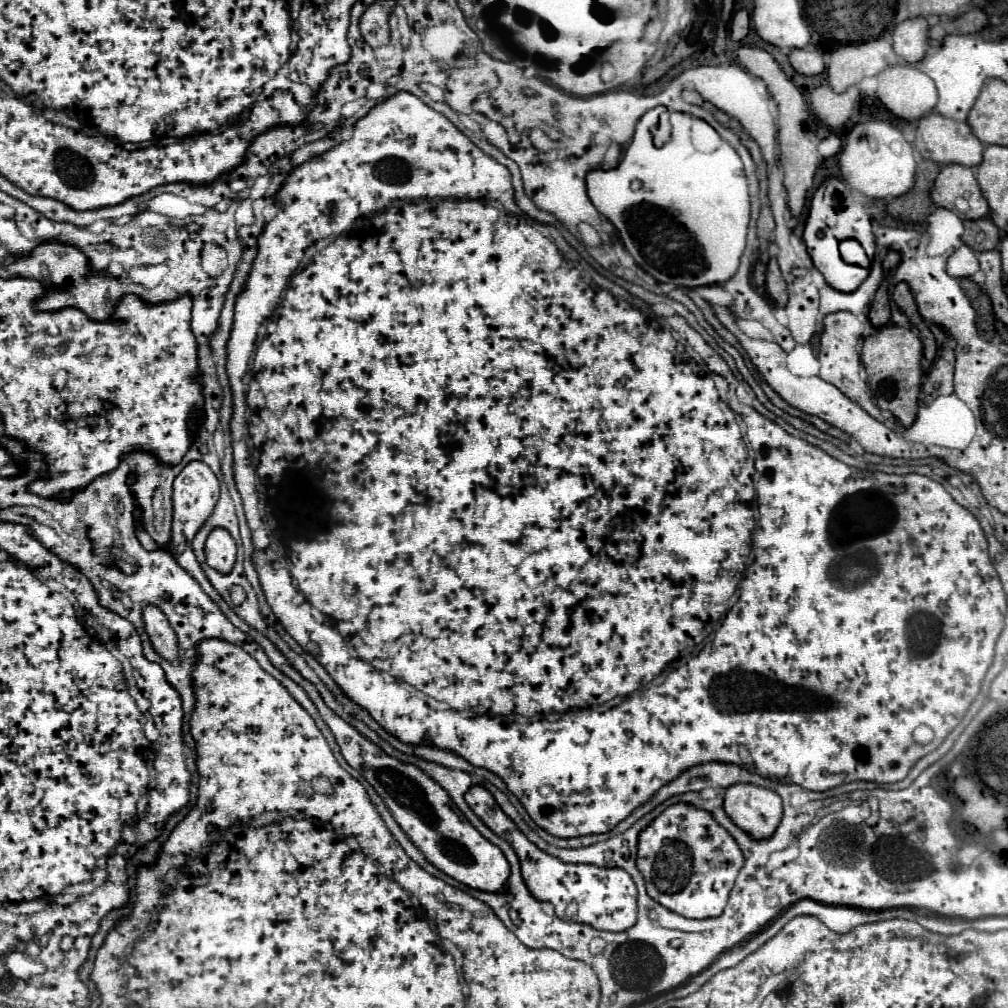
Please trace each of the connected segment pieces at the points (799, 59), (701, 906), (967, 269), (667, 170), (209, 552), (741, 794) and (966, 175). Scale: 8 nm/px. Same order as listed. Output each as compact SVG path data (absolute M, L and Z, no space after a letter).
M794 49L790 53L790 63L800 75L818 75L824 71L822 55L816 49Z
M684 803L664 809L638 837L636 867L644 877L648 895L688 919L720 917L742 865L742 851L730 833L710 813Z
M960 245L960 247L950 255L948 265L946 265L948 275L952 275L952 277L956 277L956 279L972 277L978 269L980 269L980 263L978 263L976 253L970 251L970 247L966 247L966 245Z
M654 107L638 121L632 143L626 147L614 171L588 173L588 197L594 207L614 223L626 251L634 257L634 261L658 283L672 283L674 287L688 289L722 285L738 269L750 221L750 197L742 161L706 121L676 111L670 113L670 141L656 147L650 121L658 119L664 111L666 107Z
M214 529L206 539L206 563L218 573L232 571L236 561L236 543L226 529Z
M738 783L726 789L724 811L754 839L770 839L782 819L782 799L770 789Z
M948 163L940 169L934 189L932 189L932 201L936 205L954 209L954 199L964 197L970 203L970 211L964 215L964 219L982 219L988 217L990 207L978 187L978 181L970 167L962 167L958 163Z

